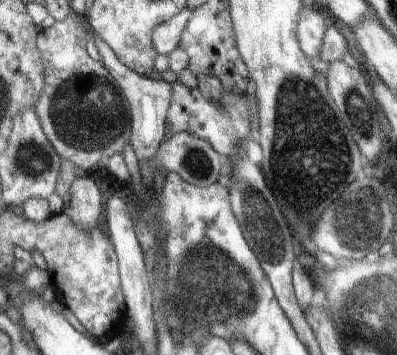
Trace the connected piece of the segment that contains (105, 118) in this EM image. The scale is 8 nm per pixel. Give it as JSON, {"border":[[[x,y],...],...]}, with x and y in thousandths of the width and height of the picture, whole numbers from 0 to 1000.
{"border":[[[189,45],[174,62],[139,62],[128,79],[108,85],[98,101],[98,130],[118,169],[118,248],[113,265],[93,299],[93,315],[103,327],[103,344],[113,355],[113,372],[123,377],[123,394],[144,417],[144,428],[179,451],[199,485],[224,490],[249,468],[249,451],[264,439],[290,439],[315,428],[325,406],[335,406],[335,304],[315,270],[315,254],[300,242],[295,220],[280,208],[280,197],[259,180],[229,163],[219,146],[219,118],[234,107],[234,90],[224,68],[209,68],[214,45]]]}

